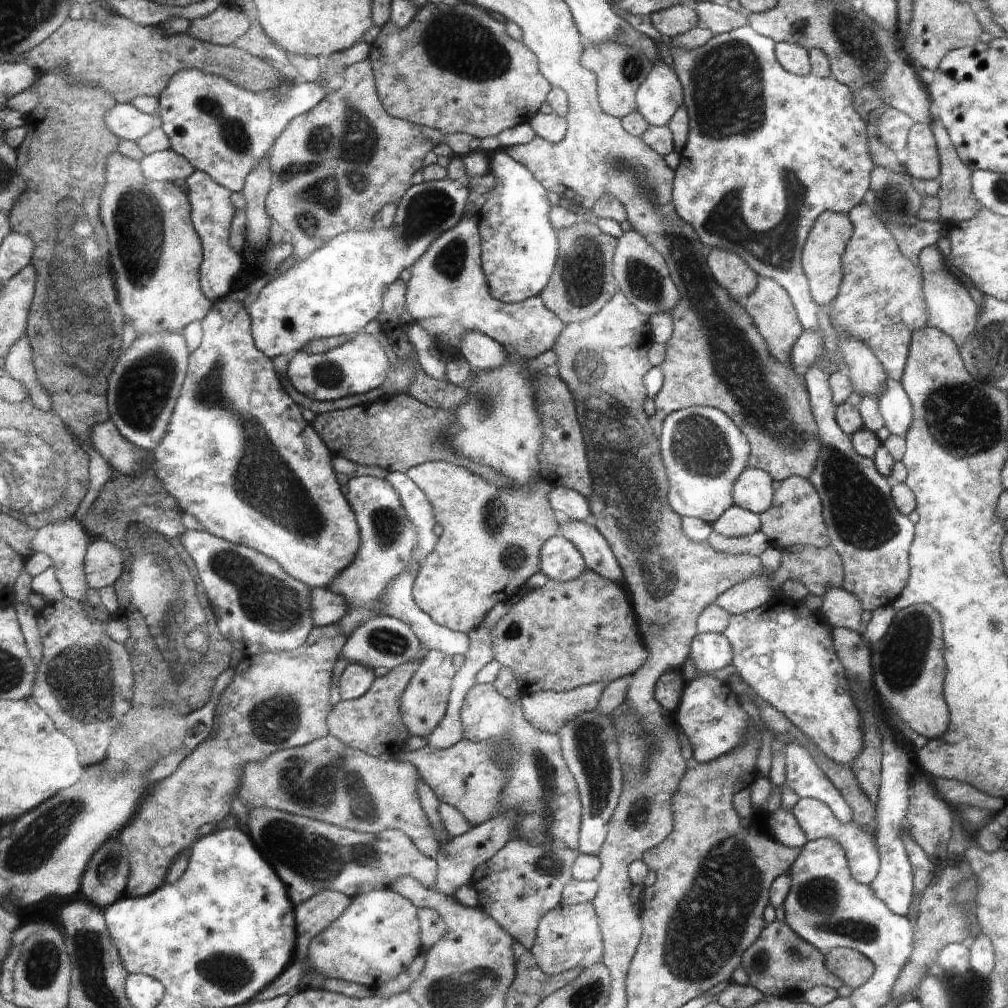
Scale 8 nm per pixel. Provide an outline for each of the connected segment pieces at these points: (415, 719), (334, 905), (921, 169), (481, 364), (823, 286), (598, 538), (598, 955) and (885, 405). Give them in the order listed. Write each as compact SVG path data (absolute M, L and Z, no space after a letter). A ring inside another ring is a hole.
M429 650L401 696L401 717L410 734L426 739L442 723L450 704L451 684L458 669L452 665L452 657L439 650Z
M321 890L314 897L296 905L299 931L297 956L305 961L310 944L318 934L330 928L352 904L352 899L333 890Z
M914 123L909 130L905 169L915 179L937 179L942 172L938 143L930 125Z
M468 331L463 334L460 356L468 361L474 374L501 365L505 361L505 350L498 341L482 331Z
M827 211L816 220L803 246L801 258L804 272L810 279L812 298L820 307L828 308L838 296L843 284L843 254L847 242L854 236L854 223L846 213Z
M569 519L559 528L560 534L572 542L584 557L588 569L600 573L617 585L622 585L623 572L615 554L592 522Z
M592 902L577 905L560 904L542 918L538 926L538 936L530 950L536 964L549 975L557 975L570 969L584 970L602 962L606 952L603 947L602 933L598 927L598 916Z
M887 376L883 391L878 398L878 406L890 434L906 434L913 421L913 408L901 379Z

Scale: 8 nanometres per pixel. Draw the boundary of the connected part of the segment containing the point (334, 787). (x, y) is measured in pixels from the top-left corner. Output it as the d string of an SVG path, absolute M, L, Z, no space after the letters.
M330 734L301 747L274 752L264 761L248 764L243 770L239 796L250 810L256 807L278 809L373 835L384 830L405 831L424 854L432 858L443 853L445 847L440 846L439 839L431 831L431 818L424 810L418 791L418 770L411 762L396 758L381 762Z

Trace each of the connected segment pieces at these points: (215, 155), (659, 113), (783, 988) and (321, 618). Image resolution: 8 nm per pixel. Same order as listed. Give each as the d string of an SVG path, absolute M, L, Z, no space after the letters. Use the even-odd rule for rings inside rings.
M362 40L329 60L323 69L322 81L297 82L282 96L274 96L271 91L248 91L222 75L189 68L180 73L160 97L163 129L170 137L171 148L187 156L197 170L205 170L216 182L234 192L243 191L251 170L266 158L288 123L310 112L331 92L330 80L334 76L342 75L349 66L369 57L370 44Z
M660 57L636 91L637 111L650 125L664 126L684 104L683 85L675 73Z
M774 921L764 927L756 942L743 954L741 968L748 984L763 995L775 997L799 997L801 992L816 985L824 985L838 990L843 982L825 965L825 955L809 942L800 938L786 922Z
M310 587L310 600L312 610L313 628L327 627L339 621L339 618L347 614L344 608L345 600L324 587Z

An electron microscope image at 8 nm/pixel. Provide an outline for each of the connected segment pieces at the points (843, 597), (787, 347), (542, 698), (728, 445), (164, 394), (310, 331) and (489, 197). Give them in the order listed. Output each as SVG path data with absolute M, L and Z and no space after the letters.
M826 585L820 609L832 626L860 631L863 606L861 600L844 586Z
M760 277L758 286L750 296L744 298L744 310L751 315L759 333L767 342L768 350L777 361L784 362L792 367L790 362L790 351L798 337L802 334L803 327L799 321L798 311L791 301L791 295L784 290L783 286L772 279Z
M597 682L569 691L523 693L523 714L536 728L556 735L569 720L597 708L606 683Z
M692 406L672 412L663 421L659 436L667 469L667 498L672 510L683 517L696 517L708 524L719 520L734 504L735 482L742 476L750 444L738 426L718 408Z
M182 332L176 334L152 334L148 338L138 338L128 349L116 374L112 374L108 400L111 406L111 419L118 425L122 436L145 451L154 452L163 443L172 422L179 398L189 373L190 350Z
M447 176L437 181L423 181L408 189L406 196L398 202L395 219L390 228L386 229L379 224L372 230L345 232L327 241L304 260L296 260L297 263L276 280L269 284L263 281L257 285L254 298L248 301L255 345L268 358L279 354L291 357L317 338L339 337L344 334L352 336L360 332L370 320L380 314L383 294L388 286L400 279L400 272L414 265L436 237L460 222L467 210L469 198L468 186L458 179L450 179Z
M504 150L490 153L491 172L496 179L495 186L485 196L486 201L477 212L479 230L482 233L482 266L491 295L503 303L519 303L527 298L539 295L548 284L559 258L559 242L551 225L549 212L552 205L543 183L519 162L516 162Z

